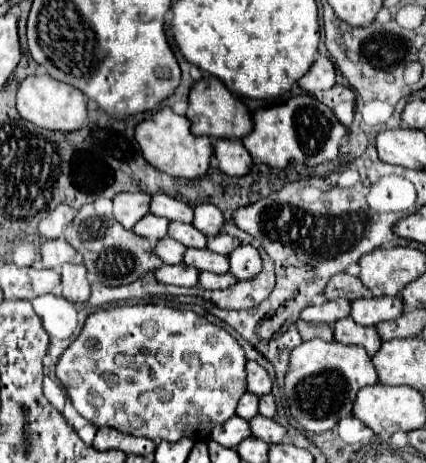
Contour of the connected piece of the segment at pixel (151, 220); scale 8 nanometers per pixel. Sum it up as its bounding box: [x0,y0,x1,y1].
[133,215,169,241]

